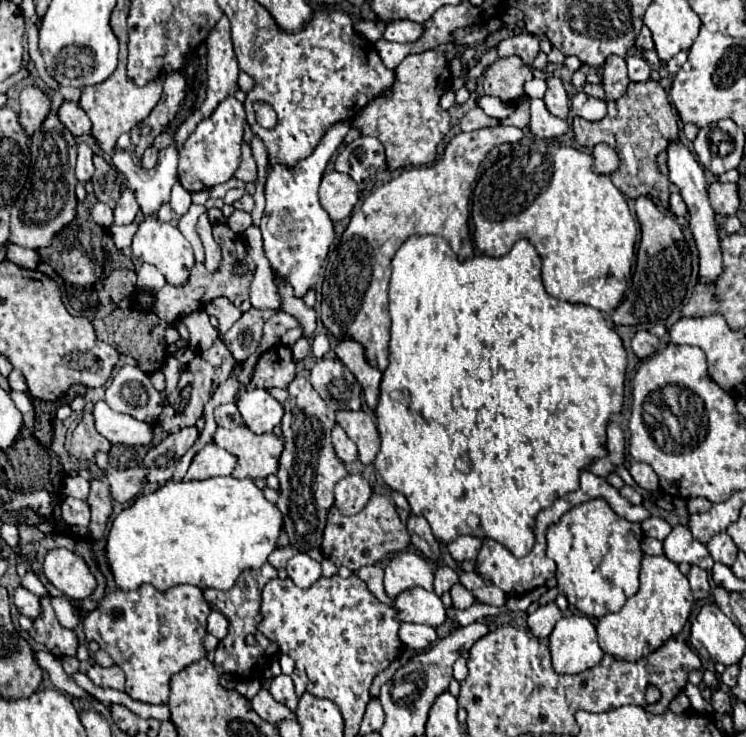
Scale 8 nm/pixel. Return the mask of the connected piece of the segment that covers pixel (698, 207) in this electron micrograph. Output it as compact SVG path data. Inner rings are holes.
M672 140L666 148L668 154L668 170L670 170L670 182L680 188L680 196L684 198L688 212L690 212L690 230L696 240L696 248L699 253L700 282L714 282L722 274L722 262L720 262L720 238L716 232L716 220L714 210L708 202L708 184L704 178L704 168L698 164L694 154L682 144L682 140Z

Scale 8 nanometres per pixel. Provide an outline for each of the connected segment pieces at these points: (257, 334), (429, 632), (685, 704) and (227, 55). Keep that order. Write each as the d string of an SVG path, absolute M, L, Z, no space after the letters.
M250 308L240 316L240 320L222 336L222 342L232 352L234 360L242 364L250 354L256 352L260 338L262 338L262 326L266 318L270 318L274 310L256 310Z
M402 624L400 626L400 640L404 642L406 648L414 650L426 650L432 644L438 642L438 634L432 626L424 624Z
M680 692L680 694L670 702L670 710L676 712L676 714L690 710L690 700L688 700L688 696L686 696L684 692Z
M222 16L222 18L218 20L218 24L210 30L210 34L208 34L208 38L206 38L206 46L208 46L208 64L206 64L208 90L206 90L206 100L204 100L204 104L202 104L194 114L190 114L188 120L178 128L178 132L176 132L176 142L180 142L180 146L182 146L184 140L190 136L190 132L198 126L198 120L208 118L208 116L214 112L214 108L216 108L224 98L232 96L232 94L238 90L236 80L238 80L238 74L240 74L240 68L238 68L238 60L236 60L234 50L232 50L230 24L228 24L228 18L226 18L226 16Z

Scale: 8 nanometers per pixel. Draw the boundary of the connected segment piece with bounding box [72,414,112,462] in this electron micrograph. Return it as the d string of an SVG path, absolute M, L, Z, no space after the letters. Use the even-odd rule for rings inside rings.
M84 414L82 422L76 426L74 434L72 434L72 454L86 462L86 460L92 460L94 458L94 452L96 450L102 450L102 452L108 452L110 450L110 442L100 436L94 428L94 418L92 414Z

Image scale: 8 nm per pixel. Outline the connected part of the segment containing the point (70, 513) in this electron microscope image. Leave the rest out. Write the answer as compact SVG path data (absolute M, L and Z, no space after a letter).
M66 498L60 510L62 510L62 520L68 526L88 526L90 524L90 506L84 500Z

